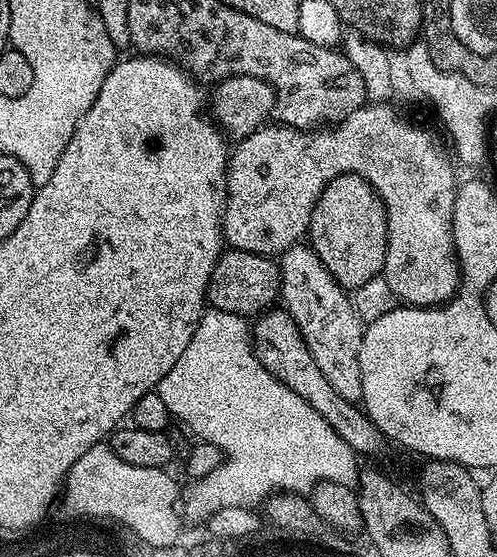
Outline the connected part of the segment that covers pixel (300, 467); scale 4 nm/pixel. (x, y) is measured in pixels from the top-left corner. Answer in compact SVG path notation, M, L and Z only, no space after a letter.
M207 309L202 315L202 319L198 321L196 332L192 336L192 340L188 340L188 348L184 348L184 353L180 355L180 360L176 360L176 364L172 364L172 368L168 372L168 376L164 376L160 380L160 384L156 387L156 392L160 396L160 400L164 400L164 404L168 404L168 412L175 419L178 418L203 442L211 442L223 452L223 460L219 467L210 475L197 479L193 483L195 485L190 491L184 494L184 514L190 517L194 522L205 523L216 512L220 512L220 508L258 508L265 503L266 499L283 492L291 494L305 495L307 492L313 491L315 486L321 482L336 482L344 484L351 488L357 487L359 467L354 467L356 455L353 450L349 449L344 440L338 442L326 442L326 438L302 438L302 430L294 430L294 410L274 410L274 402L262 402L262 370L264 364L258 359L258 354L254 350L252 341L252 326L249 321L241 314L233 314L232 312L224 312L223 310Z

